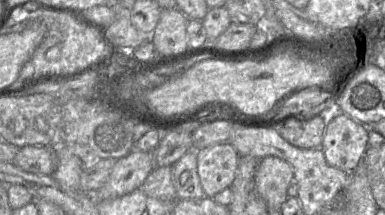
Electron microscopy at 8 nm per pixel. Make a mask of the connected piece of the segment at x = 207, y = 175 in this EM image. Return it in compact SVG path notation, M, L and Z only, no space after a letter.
M229 141L199 149L196 156L197 172L205 196L214 198L231 187L240 156Z

